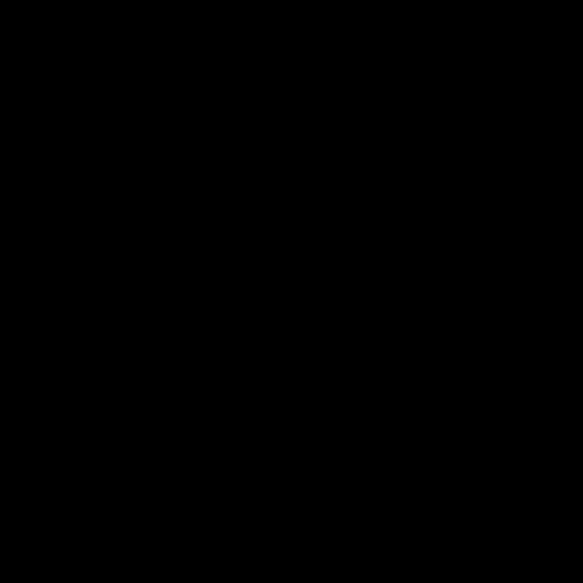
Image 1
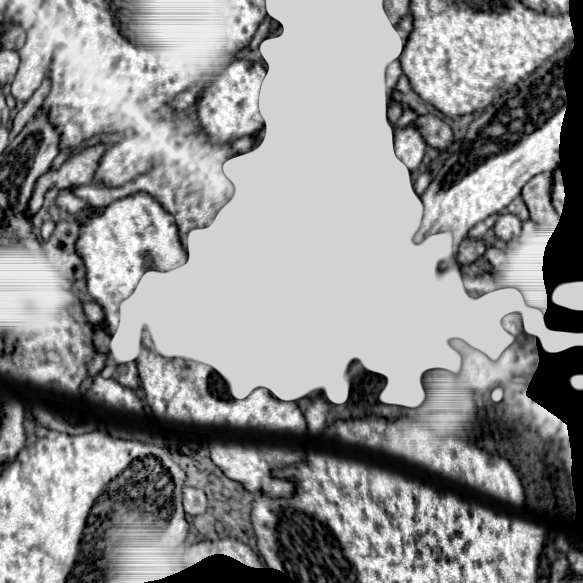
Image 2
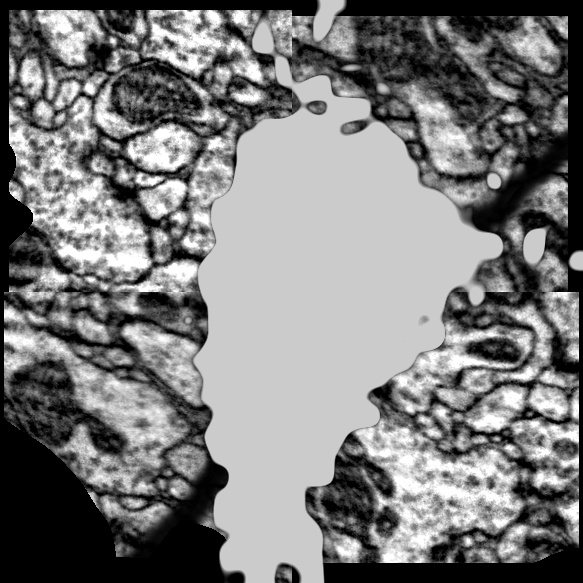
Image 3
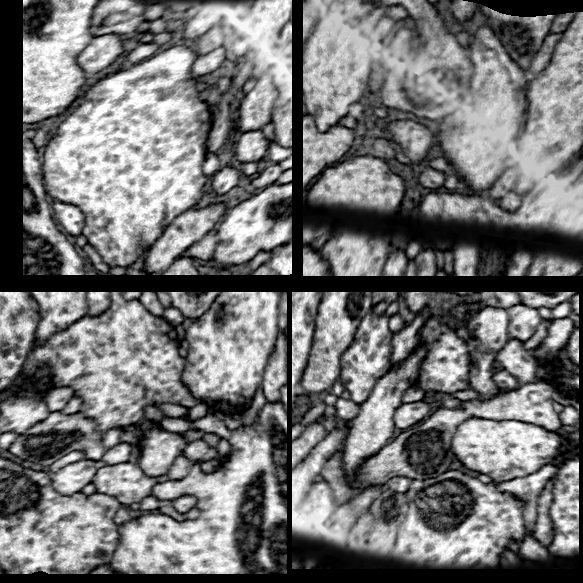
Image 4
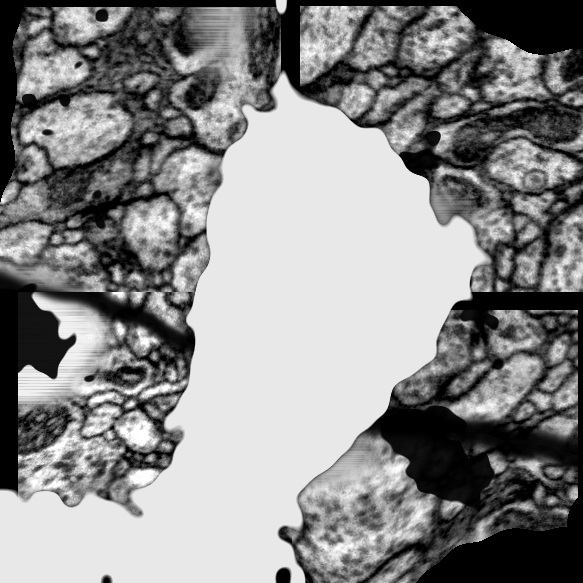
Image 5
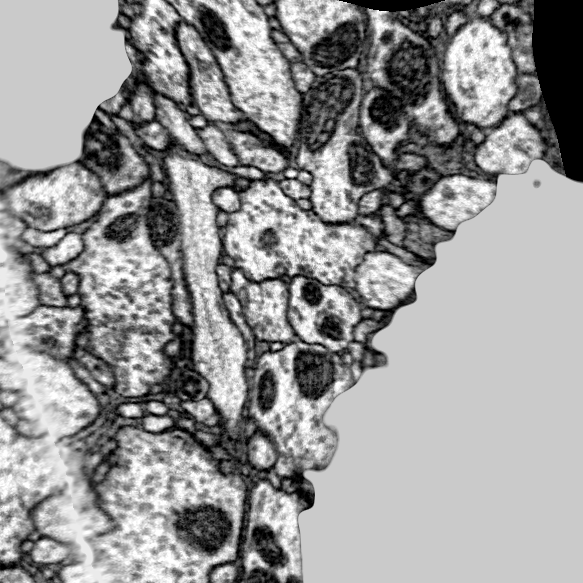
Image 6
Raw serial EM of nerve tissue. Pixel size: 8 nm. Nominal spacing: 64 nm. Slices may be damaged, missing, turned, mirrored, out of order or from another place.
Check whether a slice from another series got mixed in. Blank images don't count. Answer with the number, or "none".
2

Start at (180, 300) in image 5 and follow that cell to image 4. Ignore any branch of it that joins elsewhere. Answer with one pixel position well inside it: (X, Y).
(426, 265)

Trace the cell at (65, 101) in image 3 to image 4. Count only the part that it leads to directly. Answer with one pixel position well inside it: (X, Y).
(512, 358)

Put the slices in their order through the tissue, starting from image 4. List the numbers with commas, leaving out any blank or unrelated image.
4, 5, 6, 3

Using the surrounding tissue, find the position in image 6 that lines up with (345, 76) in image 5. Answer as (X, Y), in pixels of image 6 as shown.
(236, 129)

